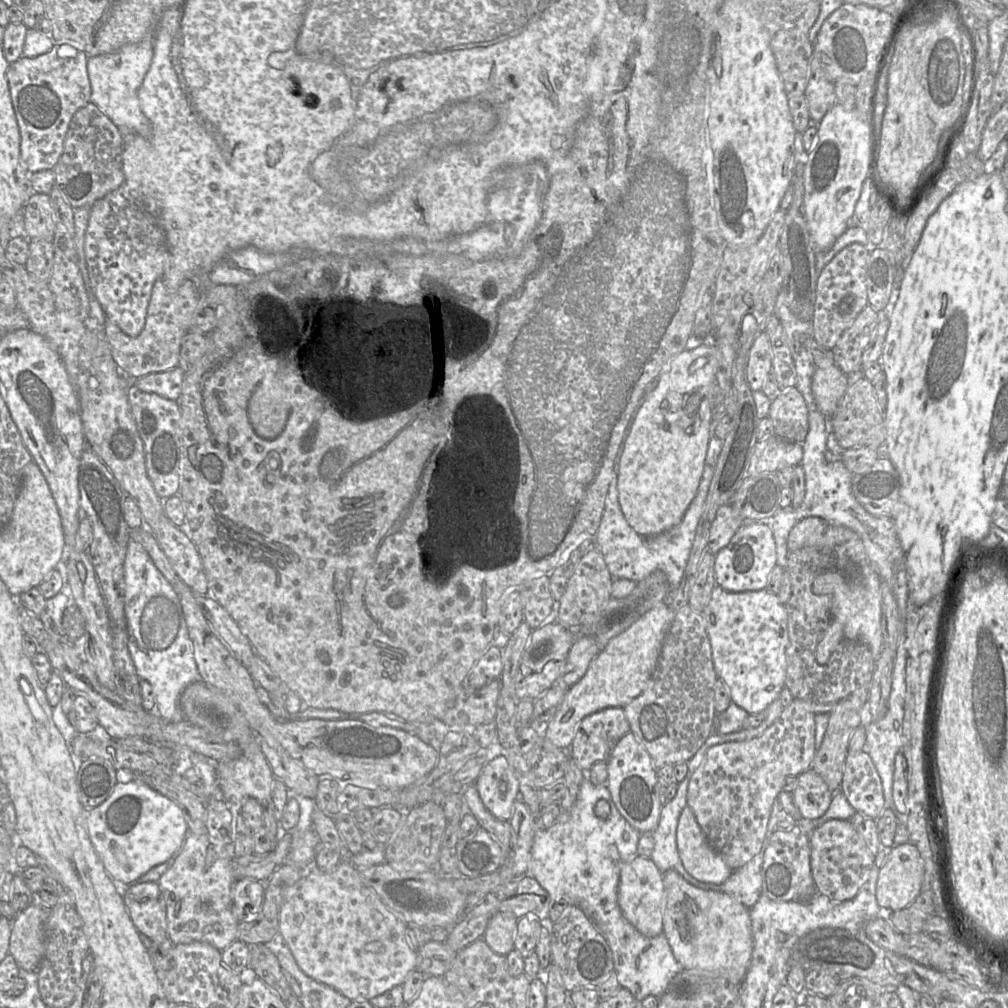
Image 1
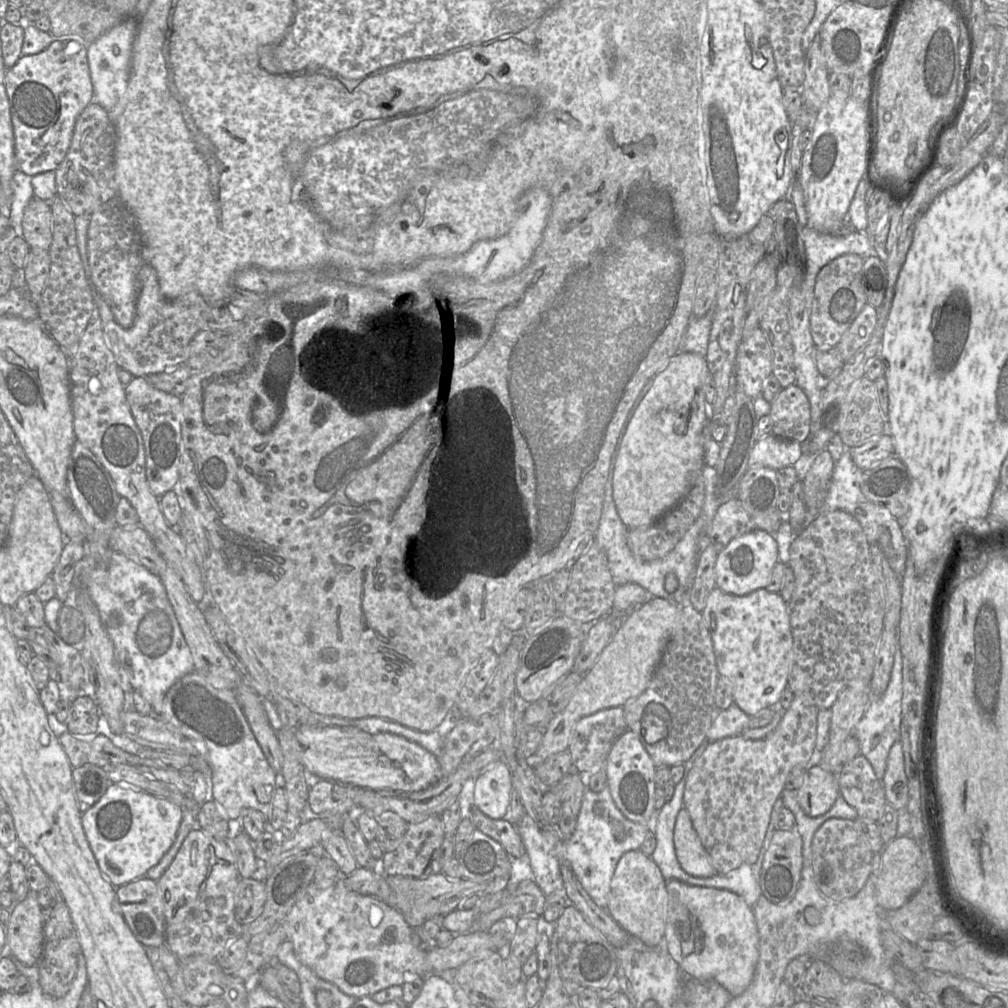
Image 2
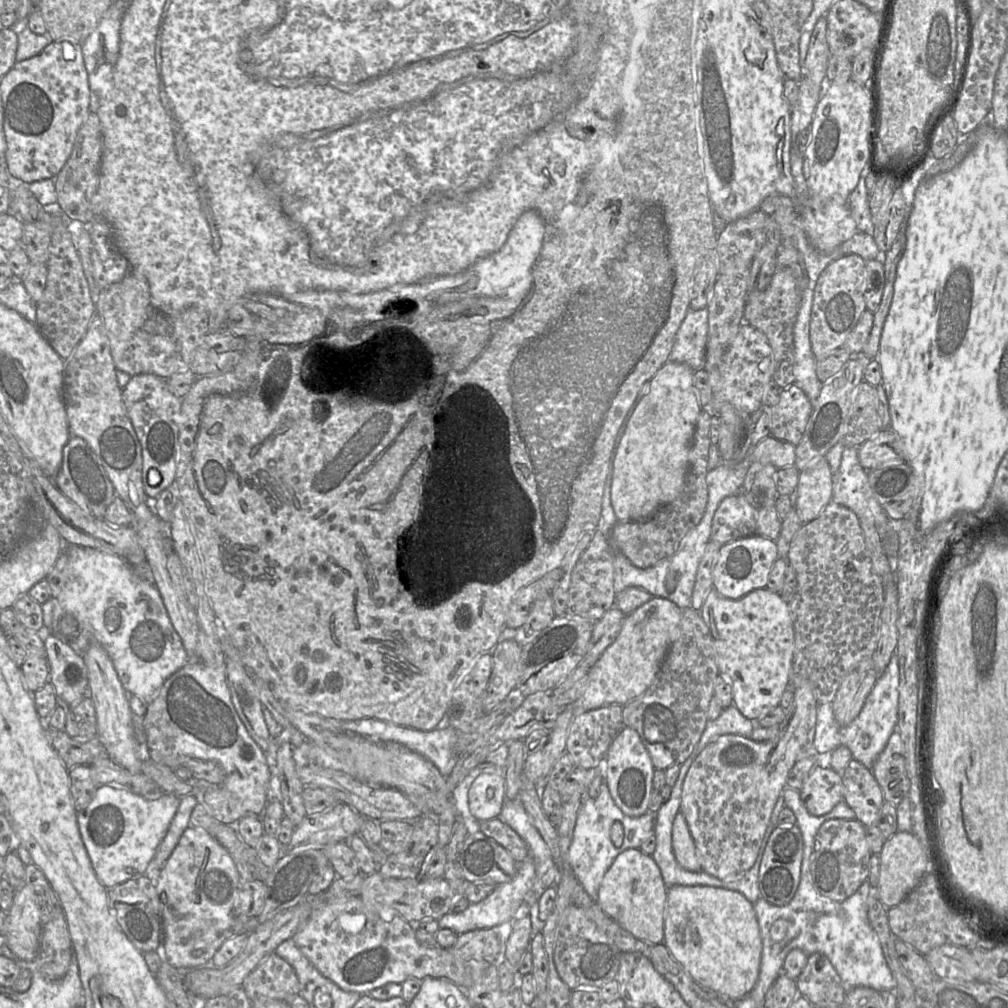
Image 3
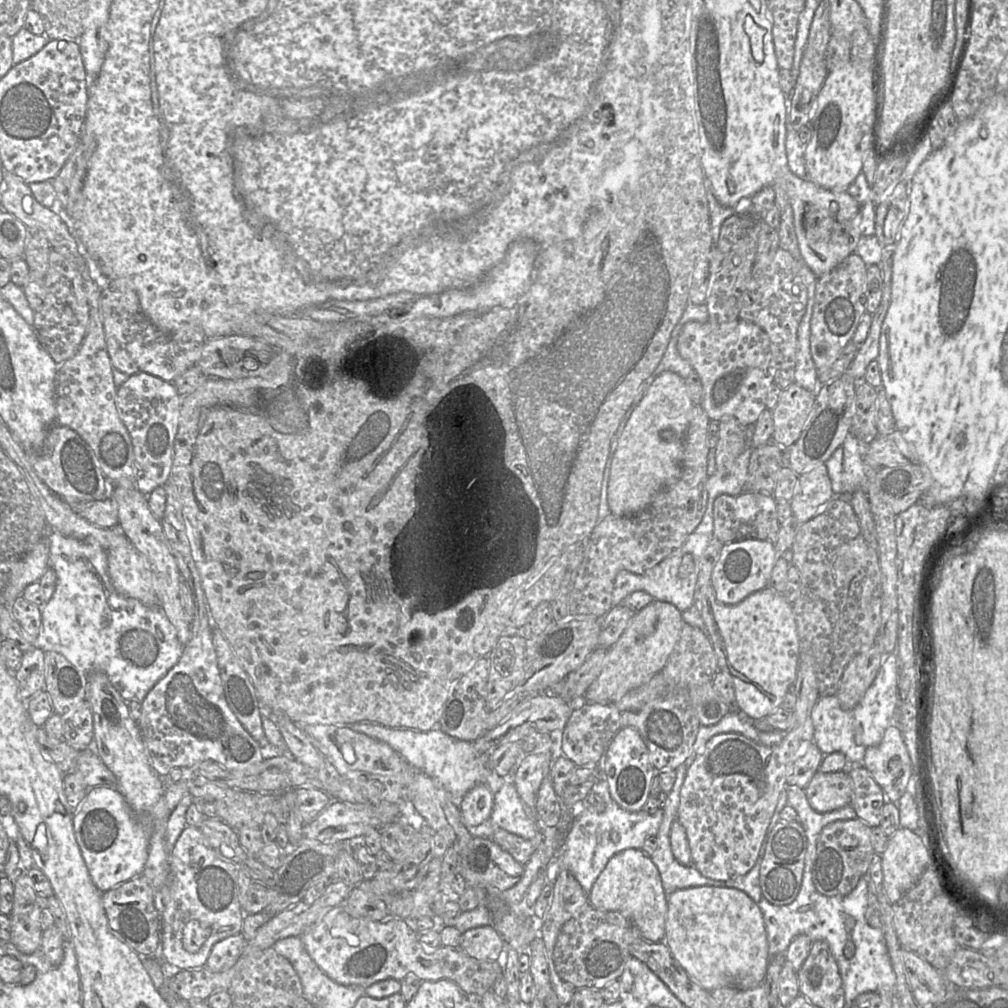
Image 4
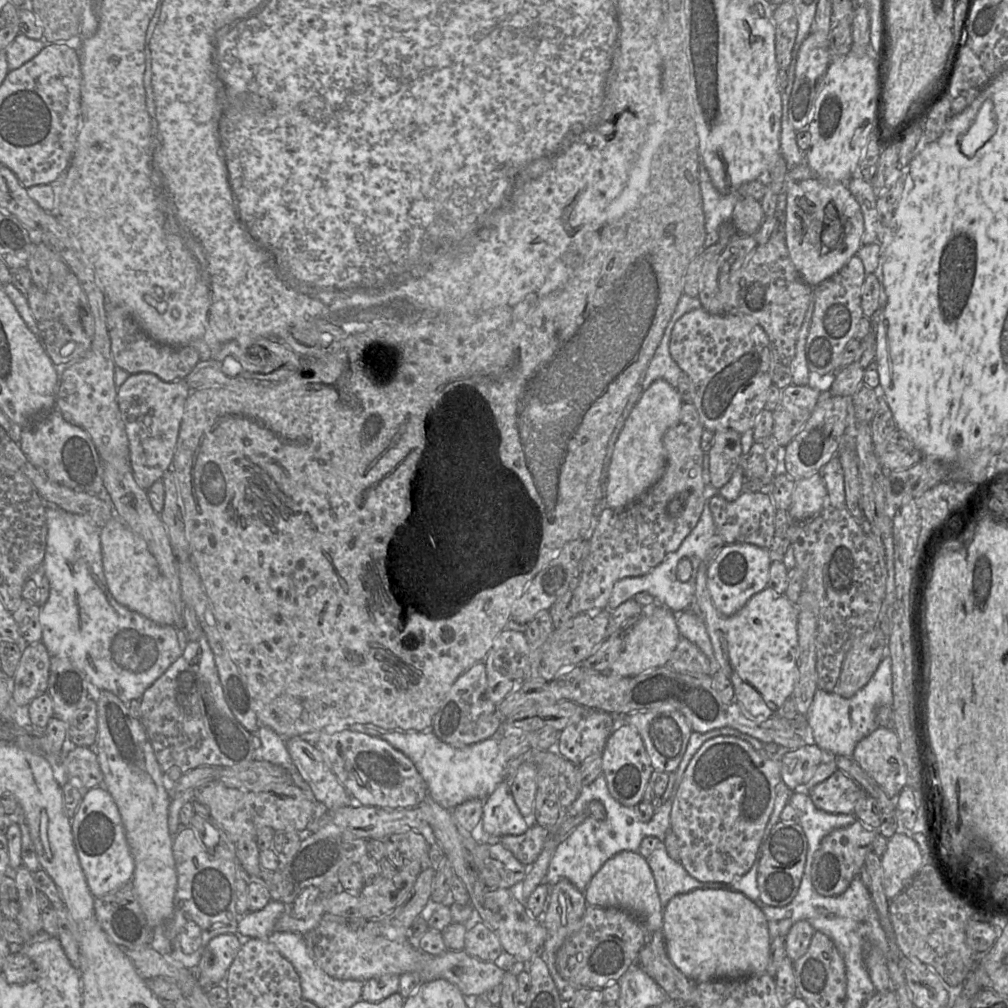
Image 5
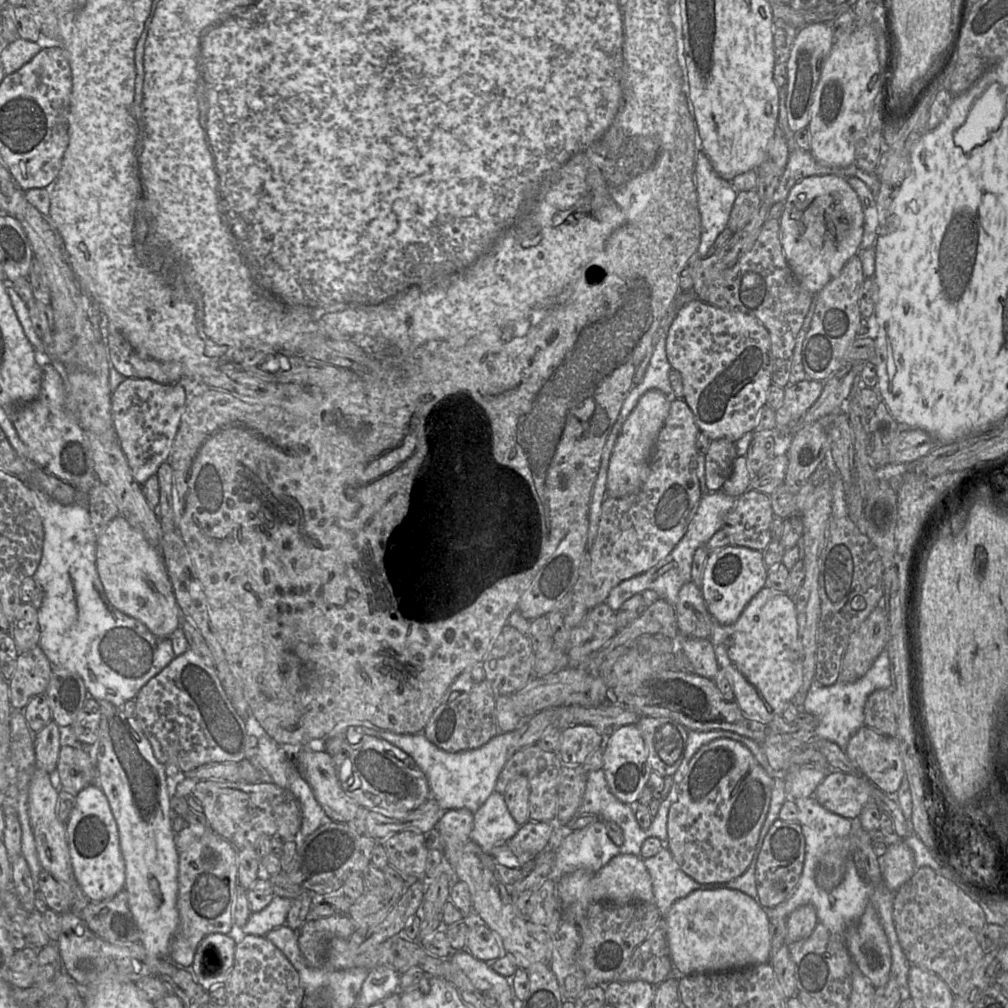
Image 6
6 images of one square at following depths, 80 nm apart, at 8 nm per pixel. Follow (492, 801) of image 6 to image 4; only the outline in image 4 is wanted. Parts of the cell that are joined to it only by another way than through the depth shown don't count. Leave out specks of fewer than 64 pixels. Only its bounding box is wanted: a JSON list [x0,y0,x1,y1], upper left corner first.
[489,783,543,849]

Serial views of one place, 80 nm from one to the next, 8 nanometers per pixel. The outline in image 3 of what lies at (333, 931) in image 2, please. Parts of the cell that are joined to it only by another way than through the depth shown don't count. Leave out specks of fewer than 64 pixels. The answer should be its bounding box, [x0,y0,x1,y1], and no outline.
[291,897,472,995]

